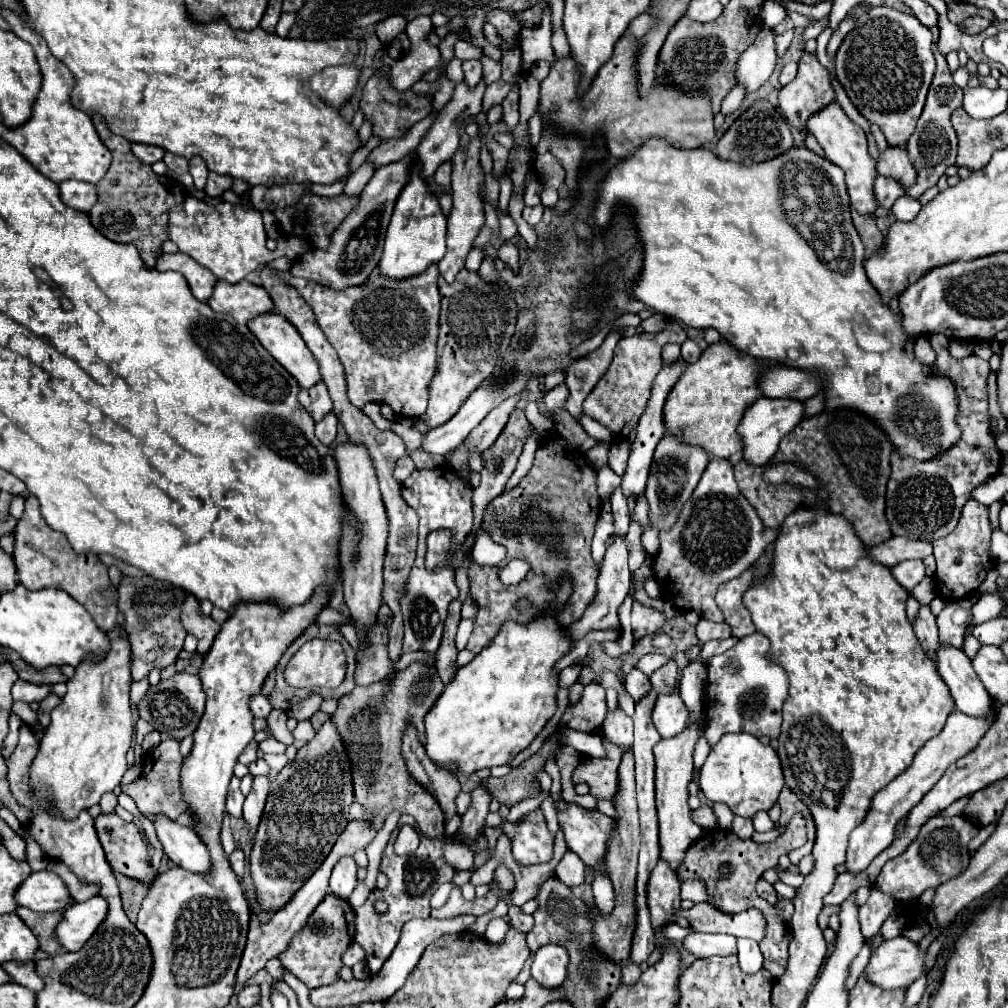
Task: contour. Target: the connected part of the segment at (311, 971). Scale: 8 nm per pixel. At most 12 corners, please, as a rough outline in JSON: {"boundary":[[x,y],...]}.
{"boundary":[[327,894],[279,954],[307,988],[335,984],[353,908]]}

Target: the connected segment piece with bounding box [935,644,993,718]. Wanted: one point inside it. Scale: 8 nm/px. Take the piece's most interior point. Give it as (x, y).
(954, 667)

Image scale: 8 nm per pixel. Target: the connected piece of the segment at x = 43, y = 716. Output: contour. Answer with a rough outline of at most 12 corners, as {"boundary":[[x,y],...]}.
{"boundary":[[55,694],[39,702],[37,716],[43,728],[49,726],[49,714],[61,698]]}

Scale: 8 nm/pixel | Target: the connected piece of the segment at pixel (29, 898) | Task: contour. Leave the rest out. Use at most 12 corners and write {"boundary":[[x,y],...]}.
{"boundary":[[39,870],[23,880],[17,906],[53,912],[69,904],[57,874]]}

